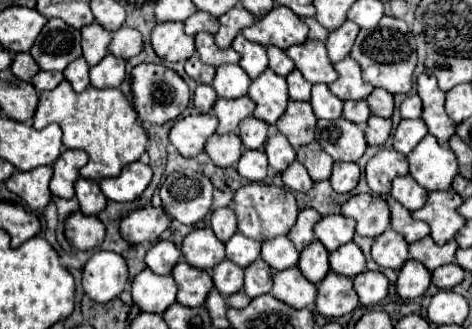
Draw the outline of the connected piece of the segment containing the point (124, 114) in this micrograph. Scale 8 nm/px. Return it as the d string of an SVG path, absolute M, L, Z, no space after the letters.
M64 80L58 88L40 94L40 102L34 114L34 128L42 130L48 124L60 124L64 130L64 146L86 150L90 160L80 168L80 176L88 180L100 180L106 176L118 176L120 170L136 162L146 150L146 132L138 120L134 106L124 98L118 88L96 90L94 86L76 94L72 86Z

